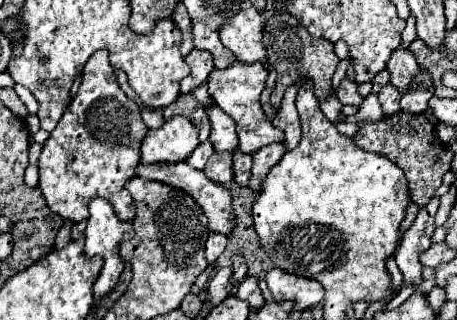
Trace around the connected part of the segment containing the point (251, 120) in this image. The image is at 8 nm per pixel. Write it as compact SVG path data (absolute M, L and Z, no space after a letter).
M235 62L231 68L225 70L213 70L209 74L209 96L215 100L215 104L229 114L235 124L237 124L237 136L239 136L239 146L237 150L243 154L253 154L263 146L269 146L273 142L283 142L285 136L279 128L275 128L271 124L271 120L263 114L261 110L261 92L265 88L265 80L267 80L267 70L263 68L263 64L243 64L243 62Z

